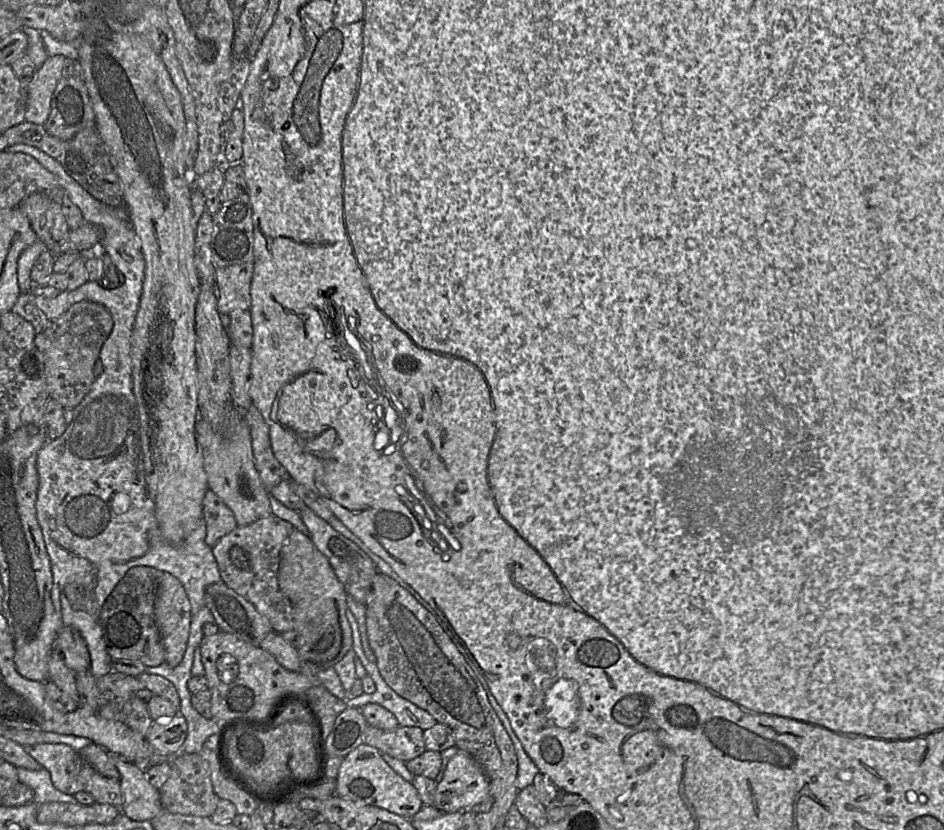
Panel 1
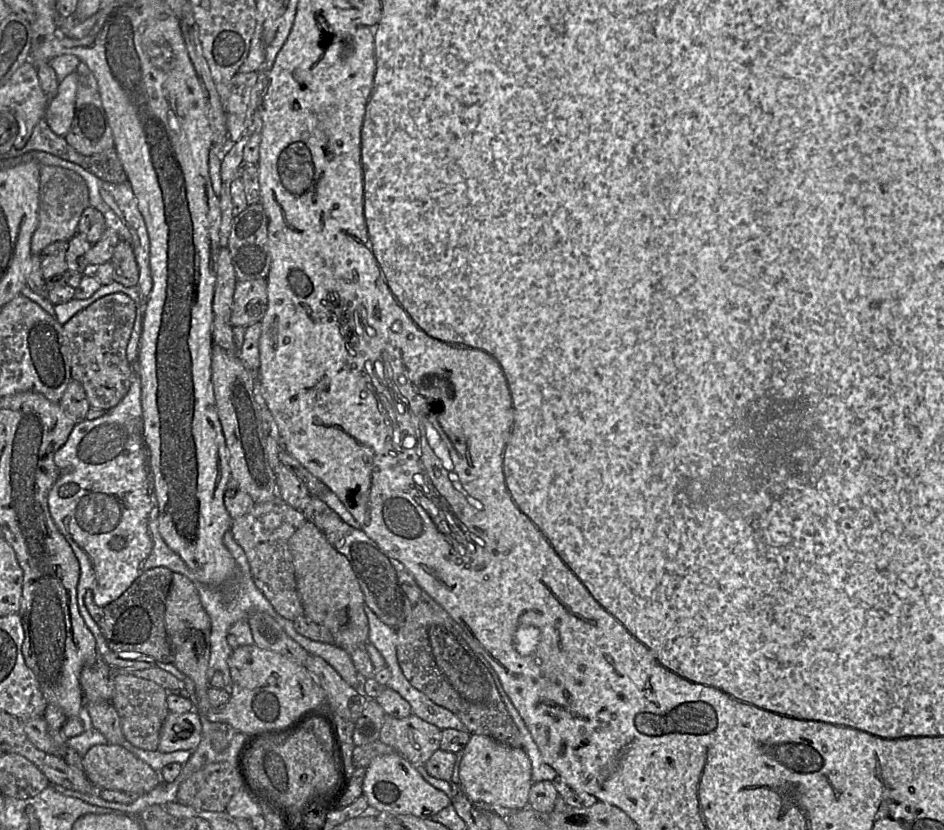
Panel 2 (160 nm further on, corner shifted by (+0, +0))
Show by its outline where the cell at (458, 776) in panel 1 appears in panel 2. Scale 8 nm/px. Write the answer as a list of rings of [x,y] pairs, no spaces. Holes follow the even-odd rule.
[[[473,734],[463,749],[459,766],[460,786],[472,804],[486,803],[510,809],[528,806],[531,780],[531,762],[523,748],[502,744],[491,737]]]

